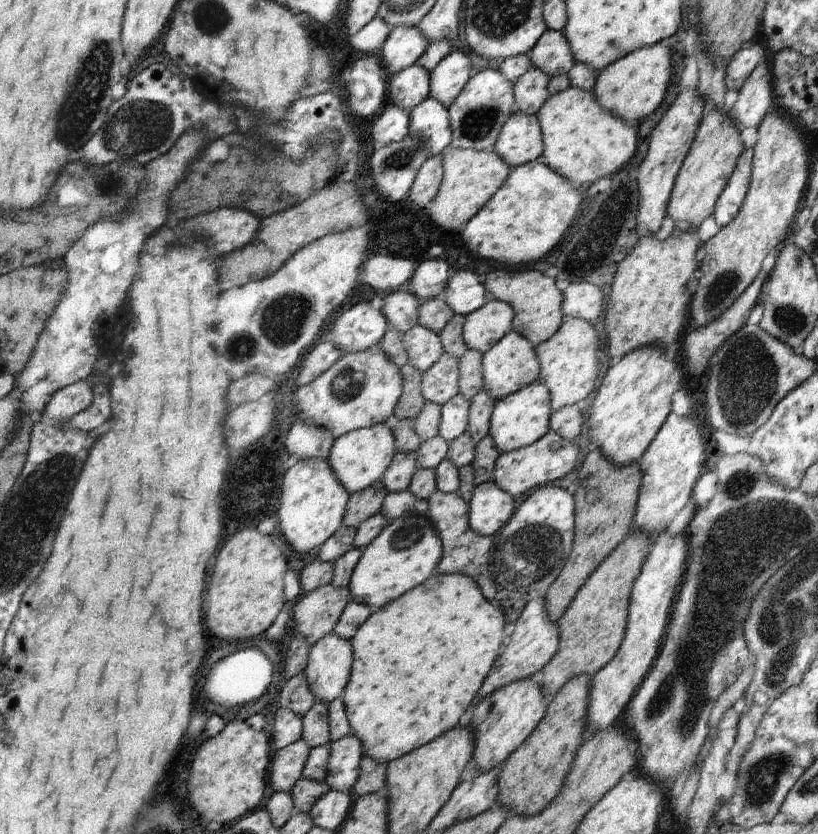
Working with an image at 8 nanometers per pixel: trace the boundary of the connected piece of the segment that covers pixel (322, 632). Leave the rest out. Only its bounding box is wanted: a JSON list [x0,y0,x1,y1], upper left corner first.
[292,585,354,646]

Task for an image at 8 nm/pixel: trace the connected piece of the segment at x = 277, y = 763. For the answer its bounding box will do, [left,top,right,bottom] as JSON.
[269,739,311,793]

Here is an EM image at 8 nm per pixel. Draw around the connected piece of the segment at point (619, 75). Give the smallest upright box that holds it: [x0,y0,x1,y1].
[591,43,672,123]

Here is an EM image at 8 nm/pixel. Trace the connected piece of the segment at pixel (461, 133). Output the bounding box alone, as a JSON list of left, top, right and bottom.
[449,69,515,151]

